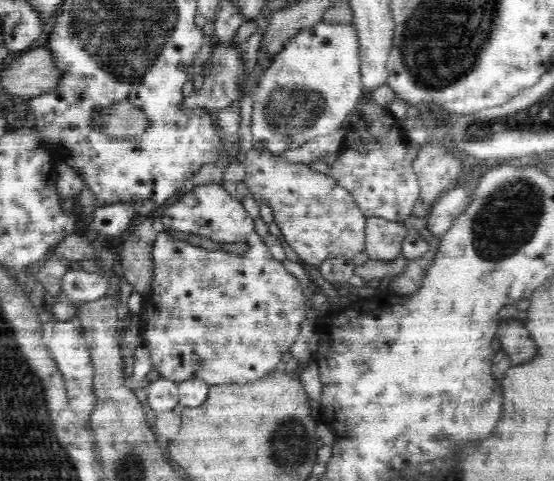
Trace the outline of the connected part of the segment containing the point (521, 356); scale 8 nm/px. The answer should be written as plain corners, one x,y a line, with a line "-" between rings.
508,323
500,327
498,339
502,343
498,347
508,353
508,357
512,359
512,365
520,365
536,357
536,345
530,339
530,333
520,323

